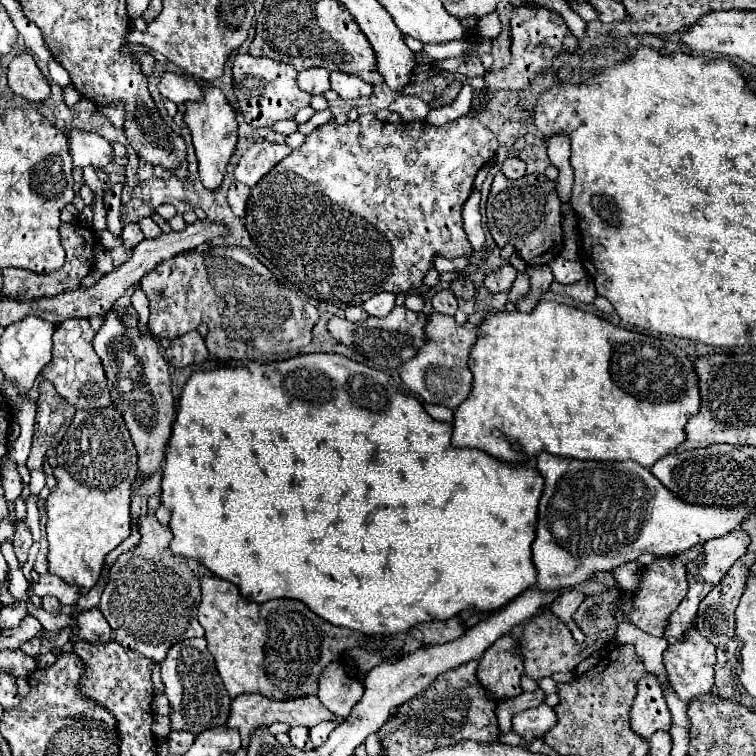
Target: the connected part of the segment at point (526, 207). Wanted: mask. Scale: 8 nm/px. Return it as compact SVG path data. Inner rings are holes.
M498 172L492 182L492 190L486 202L488 230L492 232L492 238L500 248L510 242L528 266L548 264L562 250L562 214L554 186L556 184L544 174L530 174L518 180L510 180Z

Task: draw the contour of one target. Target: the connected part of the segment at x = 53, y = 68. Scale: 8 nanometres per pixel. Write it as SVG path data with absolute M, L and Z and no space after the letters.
M50 60L48 62L48 70L50 70L50 78L60 84L60 86L68 86L70 84L70 78L68 78L68 72L56 62L56 60Z

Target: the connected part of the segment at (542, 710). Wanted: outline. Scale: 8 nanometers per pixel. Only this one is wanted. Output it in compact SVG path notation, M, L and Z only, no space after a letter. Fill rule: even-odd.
M548 704L518 712L512 718L512 732L522 736L526 742L534 738L544 738L546 732L556 724L556 712Z

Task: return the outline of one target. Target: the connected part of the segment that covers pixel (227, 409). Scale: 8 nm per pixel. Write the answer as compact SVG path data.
M302 354L302 356L282 360L282 362L272 362L272 364L250 362L248 366L242 366L242 368L216 368L216 370L208 370L208 372L194 372L190 376L190 380L186 382L182 396L180 396L180 402L178 402L178 414L176 414L176 422L172 426L172 438L168 442L168 456L166 456L164 478L162 478L162 504L172 510L170 528L172 528L174 538L170 540L170 550L178 556L198 560L218 578L236 584L240 588L242 596L246 596L248 600L266 602L272 598L294 598L294 600L300 600L306 606L310 606L312 612L316 612L326 622L330 622L334 626L344 626L344 628L350 628L350 630L356 630L356 632L362 632L368 636L392 636L398 632L408 632L414 624L430 622L430 620L448 620L452 616L458 616L458 612L466 610L466 608L474 608L478 612L500 610L502 606L512 602L516 596L520 596L524 590L528 590L530 586L536 584L538 572L536 572L536 566L532 562L532 542L536 538L538 500L540 500L542 490L544 490L544 478L540 476L540 472L536 472L536 468L528 466L528 462L510 464L510 462L502 462L498 458L492 458L490 454L486 454L482 450L454 448L451 436L452 425L450 423L438 422L438 420L430 418L426 414L422 402L418 398L406 394L386 372L368 368L368 366L358 364L358 362L354 362L346 356L340 356L340 354Z

